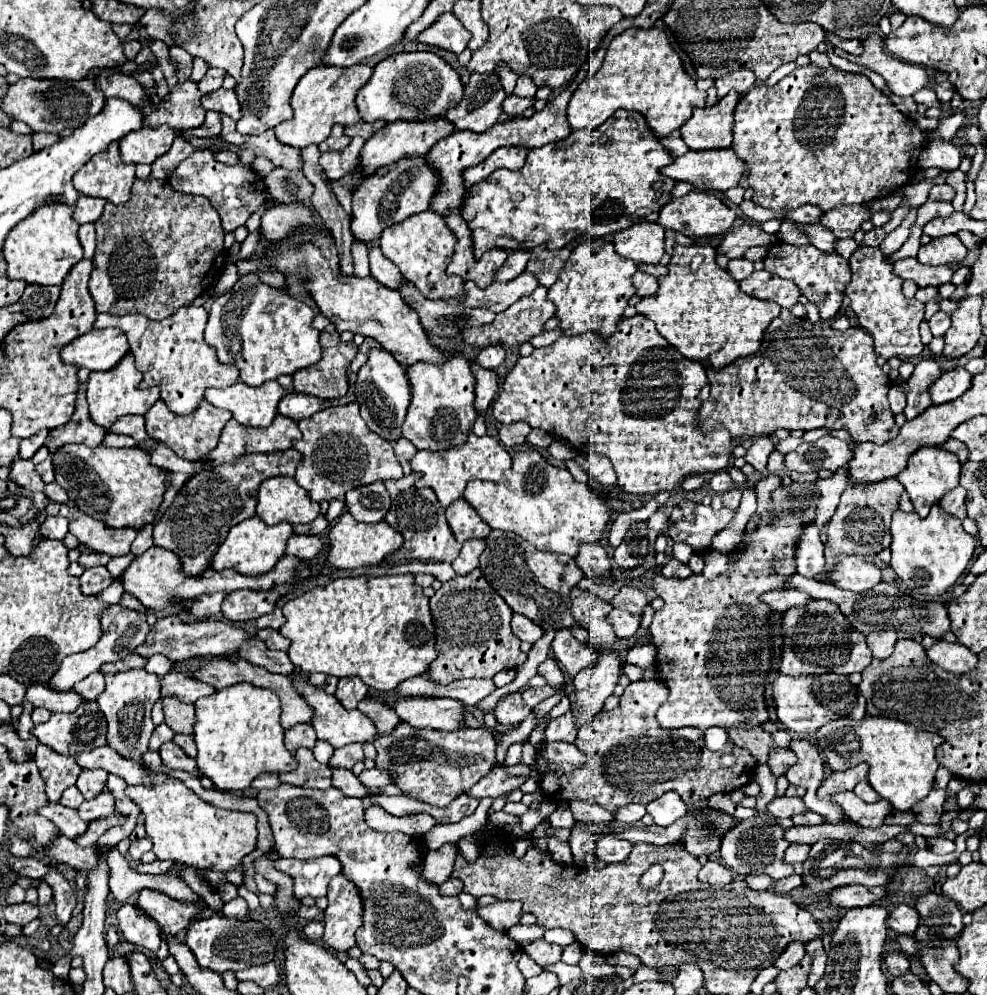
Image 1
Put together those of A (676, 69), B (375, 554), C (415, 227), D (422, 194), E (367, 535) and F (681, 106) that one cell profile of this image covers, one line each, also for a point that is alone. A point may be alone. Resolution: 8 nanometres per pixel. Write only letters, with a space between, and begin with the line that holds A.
A F
B E
C
D

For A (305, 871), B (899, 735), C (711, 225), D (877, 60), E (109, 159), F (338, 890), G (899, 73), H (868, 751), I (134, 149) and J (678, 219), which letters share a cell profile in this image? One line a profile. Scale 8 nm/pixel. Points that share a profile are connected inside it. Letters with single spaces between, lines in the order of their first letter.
A
B H
C J
D G
E
F
I

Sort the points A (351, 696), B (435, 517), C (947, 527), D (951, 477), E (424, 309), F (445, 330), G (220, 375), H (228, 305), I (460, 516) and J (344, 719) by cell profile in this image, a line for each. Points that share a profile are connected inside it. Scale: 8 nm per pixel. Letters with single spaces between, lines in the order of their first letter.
A
B
C
D
E F
G
H
I
J

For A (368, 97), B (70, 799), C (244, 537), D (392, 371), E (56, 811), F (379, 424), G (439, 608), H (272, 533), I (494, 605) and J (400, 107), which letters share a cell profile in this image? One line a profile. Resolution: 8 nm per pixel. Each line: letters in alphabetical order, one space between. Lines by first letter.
A J
B
C H
D F
E
G I

